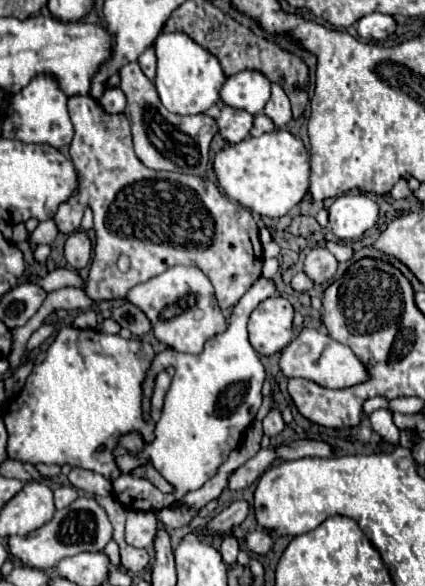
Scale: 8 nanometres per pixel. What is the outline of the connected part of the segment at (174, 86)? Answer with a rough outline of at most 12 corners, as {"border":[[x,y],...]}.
{"border":[[162,33],[156,91],[176,115],[220,99],[218,59],[194,39]]}

